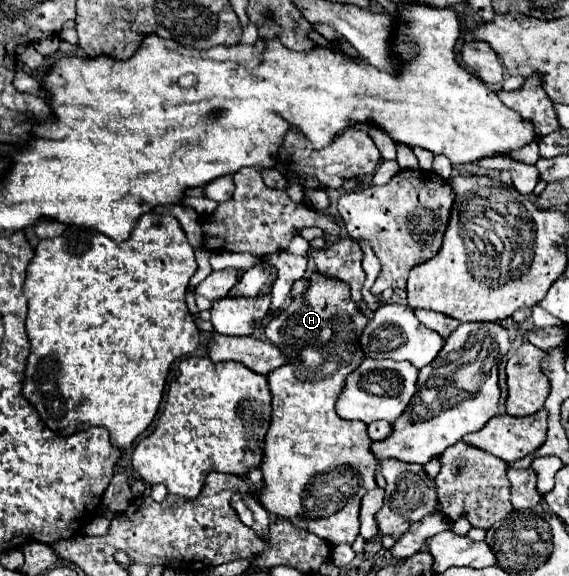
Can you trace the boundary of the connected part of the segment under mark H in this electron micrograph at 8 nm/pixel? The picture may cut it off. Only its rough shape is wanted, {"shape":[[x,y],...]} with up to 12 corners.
{"shape":[[314,272],[266,338],[268,512],[354,544],[380,464],[336,414],[368,318]]}

